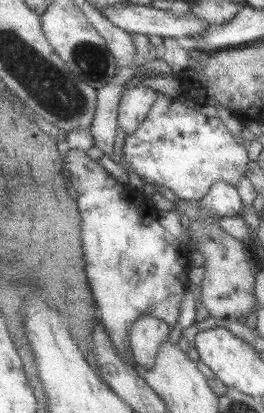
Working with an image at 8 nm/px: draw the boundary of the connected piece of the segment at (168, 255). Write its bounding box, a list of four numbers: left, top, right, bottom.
[62,149,189,359]

